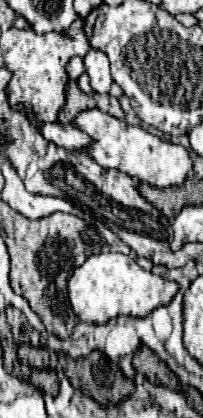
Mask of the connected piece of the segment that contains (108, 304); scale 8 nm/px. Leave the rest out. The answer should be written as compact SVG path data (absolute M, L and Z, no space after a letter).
M99 253L91 255L69 279L69 301L73 305L75 315L83 323L107 323L113 317L129 315L129 317L147 317L153 309L167 305L179 285L175 281L153 275L151 271L143 271L133 255L123 253Z

